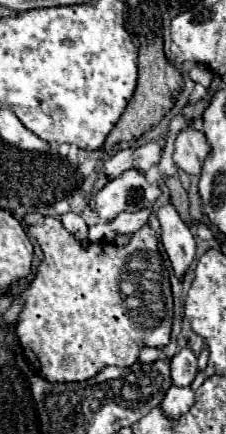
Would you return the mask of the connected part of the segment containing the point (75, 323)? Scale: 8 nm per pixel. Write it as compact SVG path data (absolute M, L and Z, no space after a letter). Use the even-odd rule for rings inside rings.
M45 217L45 221L41 223L41 225L31 225L29 227L29 233L37 239L37 243L39 243L39 247L41 247L41 251L43 251L43 261L41 261L41 265L37 267L37 275L35 275L35 279L33 279L33 283L21 293L21 297L25 299L25 307L23 307L23 311L19 313L19 323L17 323L17 339L19 339L19 343L21 343L21 347L23 347L23 351L25 351L25 355L27 355L27 359L29 359L29 363L33 365L33 369L43 377L43 379L47 379L47 381L51 381L51 383L55 383L55 381L85 381L85 379L91 379L97 371L101 371L103 367L107 367L107 365L117 365L117 367L131 367L135 361L137 361L137 357L139 357L139 349L143 347L143 345L149 345L151 343L151 347L161 347L161 343L157 343L159 339L165 339L165 343L167 343L167 339L169 339L169 333L171 333L171 321L173 321L173 297L171 297L171 285L169 285L169 273L165 271L165 263L163 263L163 259L161 259L161 253L159 253L159 241L157 241L157 235L155 235L155 231L149 227L149 225L145 225L141 231L137 231L133 237L131 237L131 241L127 243L127 245L123 245L123 247L117 247L117 245L113 245L113 243L87 243L87 245L83 245L73 233L69 233L65 227L63 227L63 223L59 221L59 219L53 219L53 217Z

